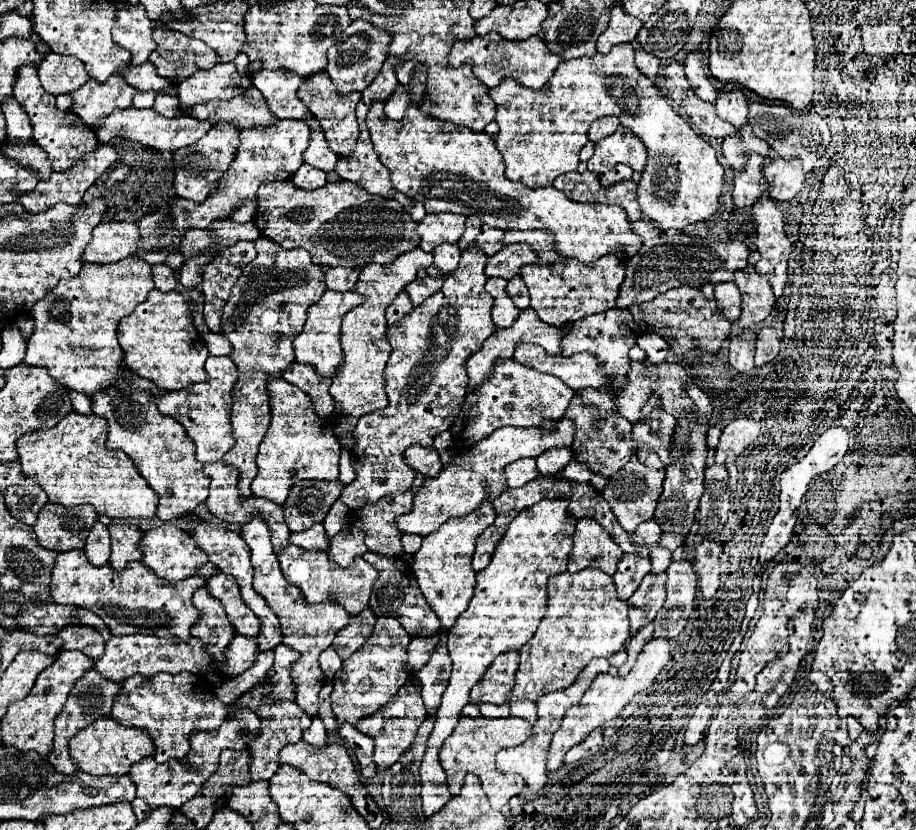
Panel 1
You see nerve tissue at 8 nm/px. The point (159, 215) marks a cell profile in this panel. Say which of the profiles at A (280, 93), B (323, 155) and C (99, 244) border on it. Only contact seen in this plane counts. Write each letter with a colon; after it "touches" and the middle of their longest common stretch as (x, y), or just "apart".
A: touches (290, 118)
B: touches (308, 139)
C: touches (152, 250)

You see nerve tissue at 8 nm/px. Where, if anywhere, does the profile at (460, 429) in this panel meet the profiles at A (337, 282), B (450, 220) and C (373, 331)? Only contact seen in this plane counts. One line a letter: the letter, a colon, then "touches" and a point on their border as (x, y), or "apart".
A: apart
B: apart
C: apart

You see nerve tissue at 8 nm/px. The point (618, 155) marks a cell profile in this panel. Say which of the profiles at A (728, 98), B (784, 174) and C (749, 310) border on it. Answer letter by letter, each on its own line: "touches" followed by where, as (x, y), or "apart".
A: apart
B: apart
C: apart

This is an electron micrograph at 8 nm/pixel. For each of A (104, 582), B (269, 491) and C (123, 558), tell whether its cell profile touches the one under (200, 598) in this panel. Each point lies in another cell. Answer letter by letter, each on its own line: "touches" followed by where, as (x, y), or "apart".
A: touches (196, 609)
B: apart
C: apart

